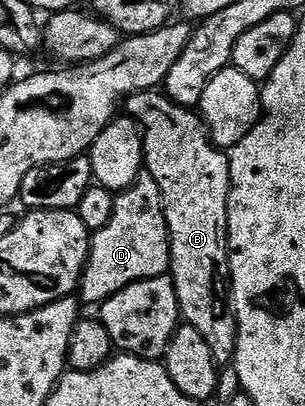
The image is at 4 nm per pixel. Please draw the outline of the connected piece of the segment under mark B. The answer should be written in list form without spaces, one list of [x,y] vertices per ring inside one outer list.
[[[161,89],[145,90],[144,92],[130,94],[124,100],[124,110],[129,117],[137,122],[139,130],[142,131],[142,153],[144,155],[145,173],[150,174],[152,180],[156,180],[156,184],[160,184],[162,203],[164,204],[164,212],[166,213],[166,223],[168,224],[168,232],[170,233],[170,269],[168,274],[169,277],[174,279],[181,317],[184,319],[185,325],[196,328],[196,332],[200,332],[200,336],[204,336],[204,341],[208,344],[208,348],[212,348],[212,356],[215,362],[219,364],[233,363],[234,349],[236,348],[236,340],[238,339],[238,321],[235,320],[232,313],[232,295],[230,292],[230,241],[228,240],[228,196],[230,195],[229,153],[225,149],[215,146],[212,139],[210,139],[210,131],[206,129],[205,122],[202,121],[201,117],[193,109],[185,106],[177,106],[171,98],[166,97]]]

